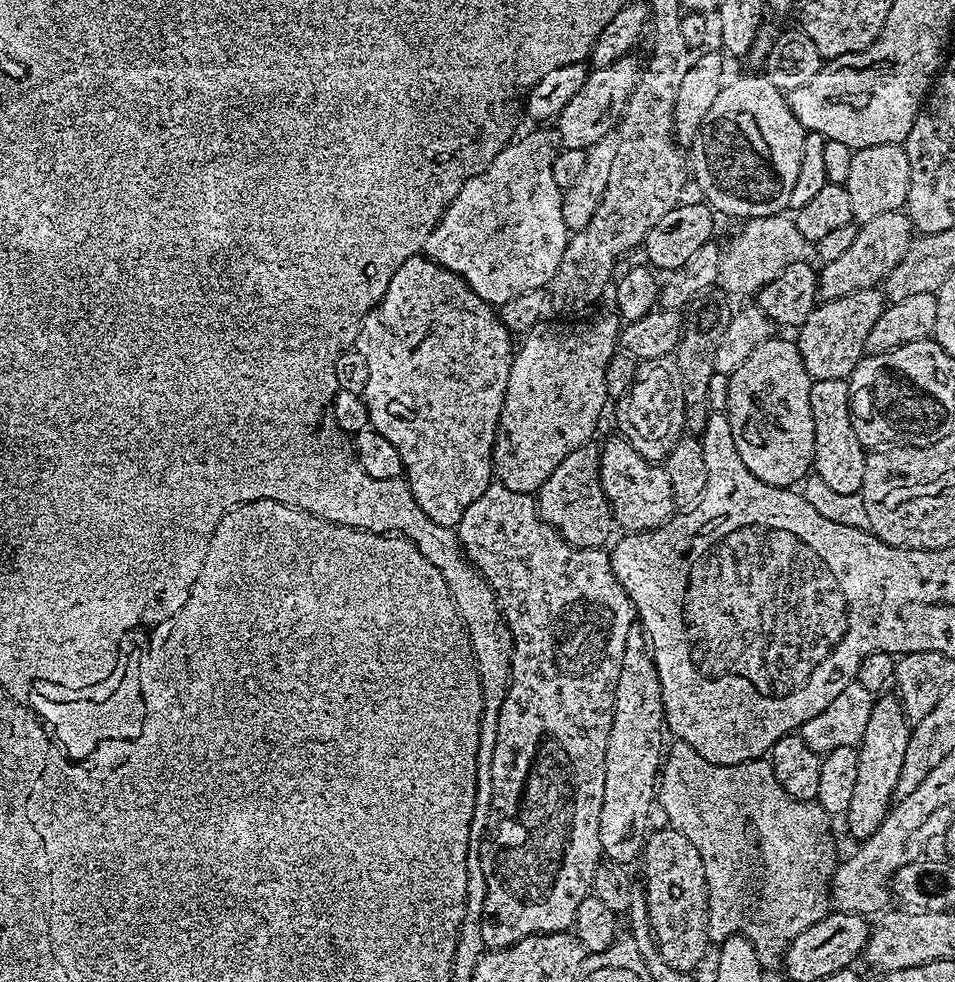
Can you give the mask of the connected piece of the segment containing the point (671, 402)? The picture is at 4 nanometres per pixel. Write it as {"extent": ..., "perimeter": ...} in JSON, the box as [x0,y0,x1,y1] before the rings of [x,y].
{"extent":[614,355,685,461],"perimeter":[[[675,355],[639,361],[627,395],[617,399],[614,406],[616,424],[620,427],[619,435],[624,437],[644,460],[663,461],[685,427],[681,375],[678,374]]]}

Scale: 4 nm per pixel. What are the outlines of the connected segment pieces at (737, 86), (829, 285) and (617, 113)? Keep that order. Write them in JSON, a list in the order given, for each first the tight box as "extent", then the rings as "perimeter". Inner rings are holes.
[{"extent":[690,74,805,218],"perimeter":[[[763,74],[748,76],[745,80],[736,80],[733,84],[725,83],[720,89],[718,98],[714,98],[714,106],[710,106],[710,111],[706,113],[706,122],[698,130],[690,149],[690,176],[700,187],[700,192],[705,201],[717,213],[725,212],[728,216],[744,216],[740,218],[751,218],[753,216],[774,216],[783,213],[788,208],[790,202],[790,190],[794,190],[794,182],[798,182],[798,170],[802,166],[802,154],[804,153],[805,128],[798,122],[798,118],[792,113],[785,93],[775,88],[768,77]]]},{"extent":[816,211,914,301],"perimeter":[[[903,211],[878,214],[878,218],[870,218],[870,222],[860,224],[846,250],[842,250],[838,258],[827,261],[818,272],[816,291],[821,301],[836,300],[850,296],[854,292],[875,289],[883,285],[885,278],[904,260],[908,247],[912,245],[914,229],[912,221]]]},{"extent":[554,55,642,150],"perimeter":[[[629,55],[622,57],[614,66],[592,68],[586,82],[582,82],[582,90],[566,102],[562,112],[554,121],[556,127],[555,139],[560,139],[559,147],[570,150],[587,150],[602,138],[613,135],[617,127],[618,118],[624,115],[624,108],[628,105],[630,94],[640,80],[642,71],[641,61],[632,60]]]}]

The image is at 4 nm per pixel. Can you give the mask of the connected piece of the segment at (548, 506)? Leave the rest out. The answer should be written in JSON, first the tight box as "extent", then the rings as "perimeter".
{"extent":[535,442,614,548],"perimeter":[[[592,442],[577,443],[575,447],[568,451],[566,458],[562,458],[560,465],[553,472],[549,472],[541,483],[535,501],[540,519],[555,528],[565,543],[571,544],[573,548],[604,548],[609,543],[608,535],[611,534],[612,528],[614,529],[614,521],[608,500],[604,496],[603,488],[600,485],[601,449],[596,444],[594,446],[588,443]]]}

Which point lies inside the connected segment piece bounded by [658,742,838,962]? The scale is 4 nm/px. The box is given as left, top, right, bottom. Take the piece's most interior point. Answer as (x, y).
(745, 827)

